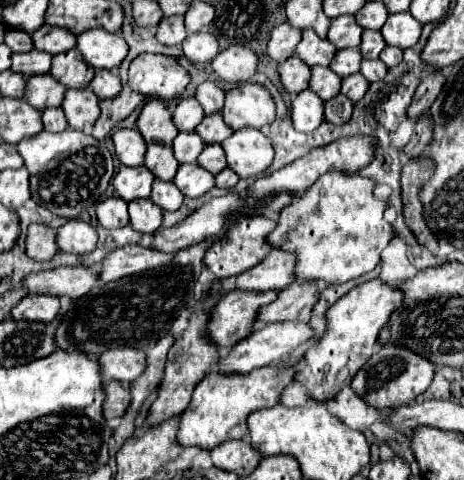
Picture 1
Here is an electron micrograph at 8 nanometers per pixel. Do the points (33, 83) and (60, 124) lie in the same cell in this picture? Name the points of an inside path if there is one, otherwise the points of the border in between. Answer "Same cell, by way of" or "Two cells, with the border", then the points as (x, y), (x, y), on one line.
Two cells, with the border (42, 111), (46, 110), (47, 108), (61, 107)

